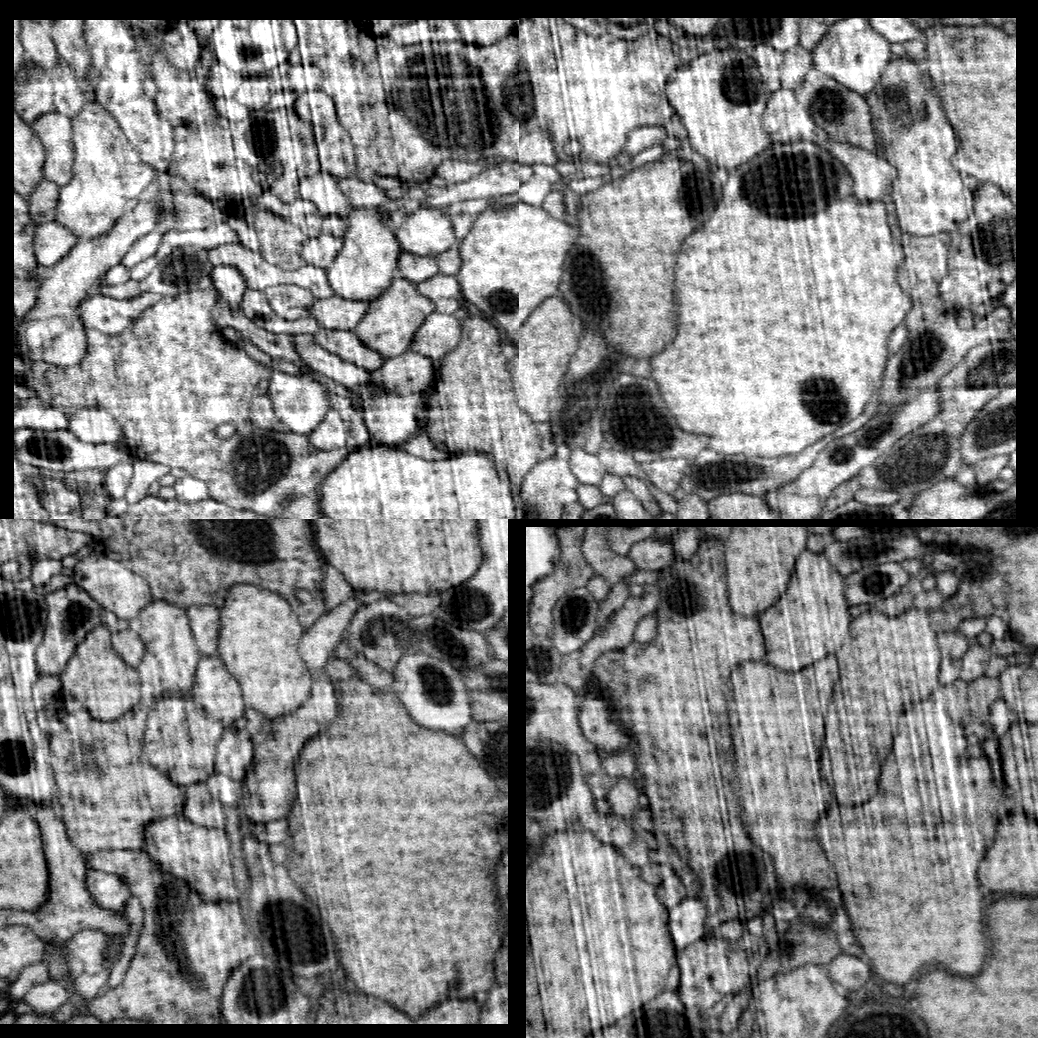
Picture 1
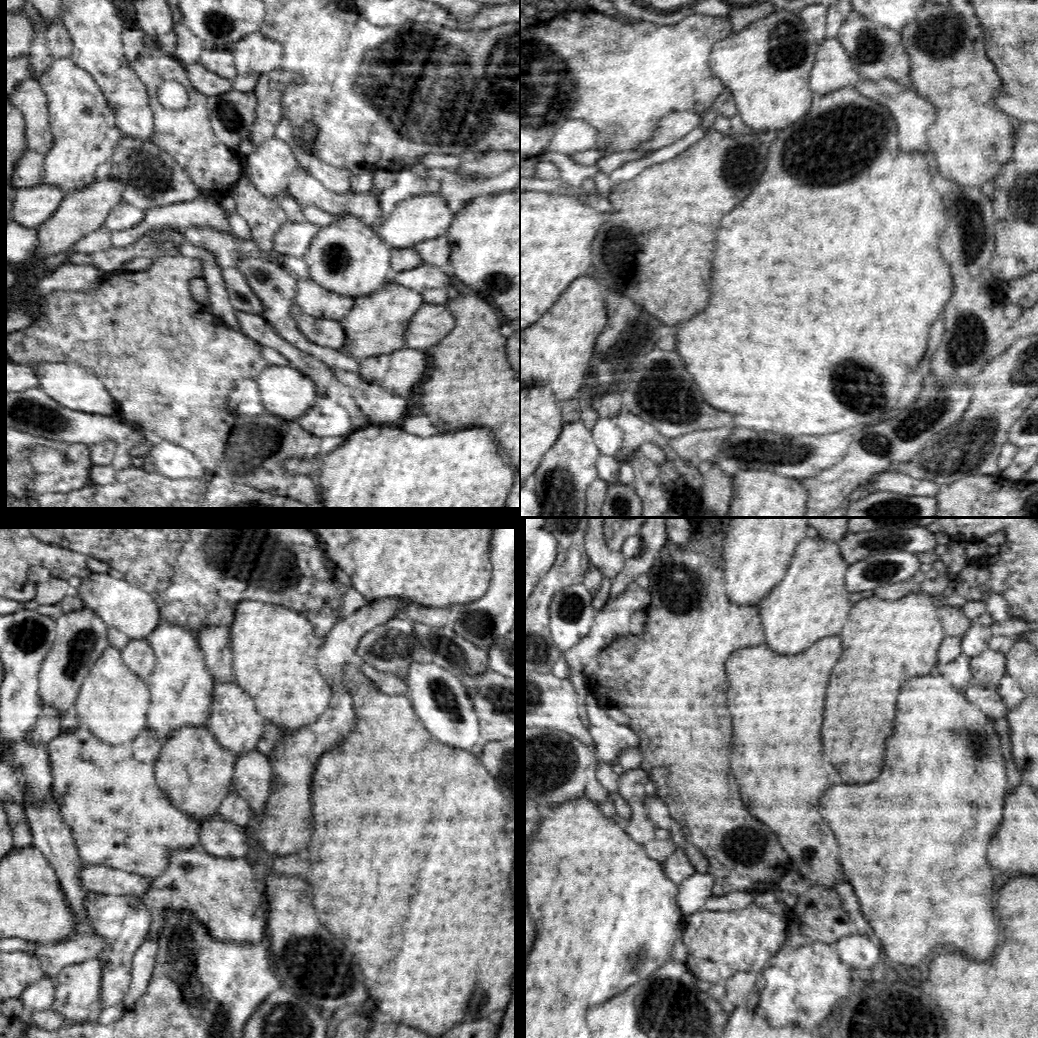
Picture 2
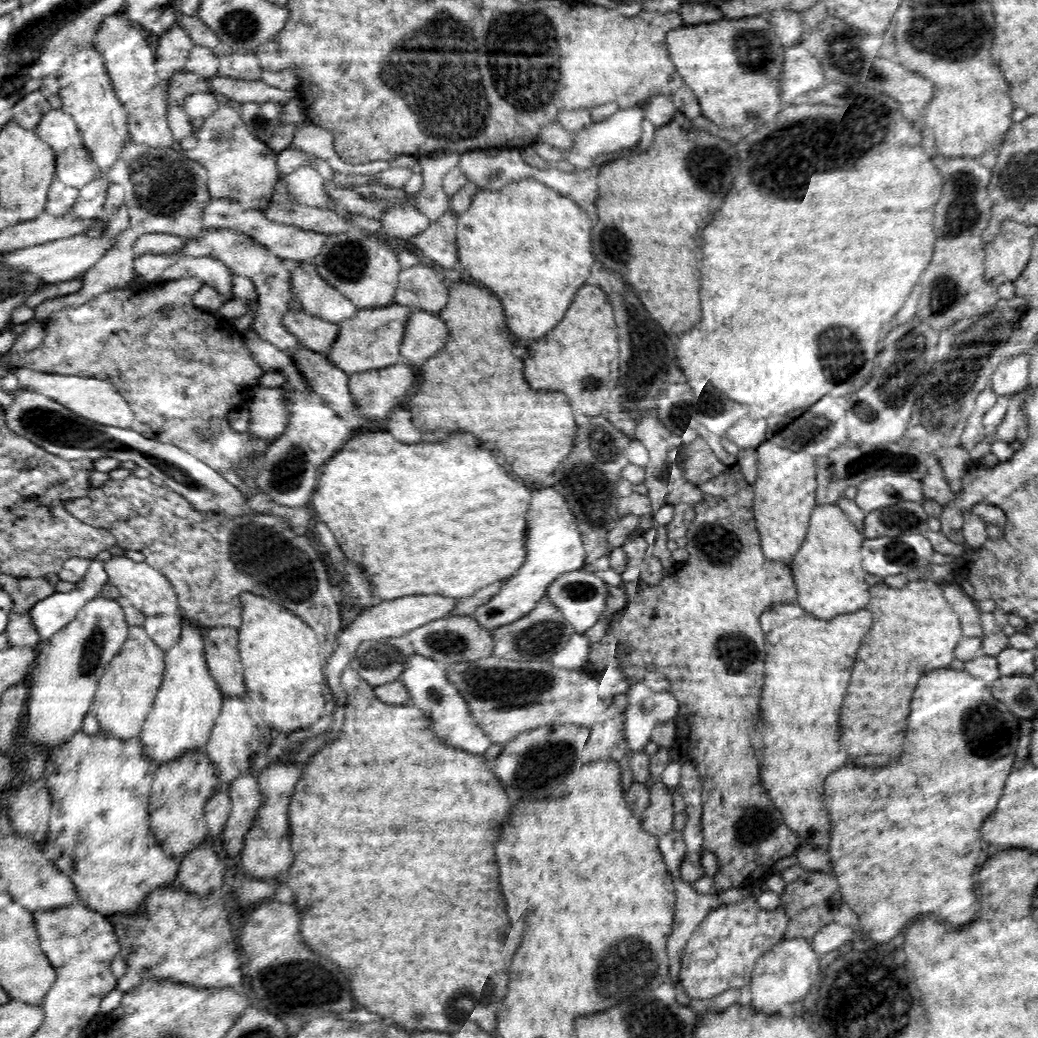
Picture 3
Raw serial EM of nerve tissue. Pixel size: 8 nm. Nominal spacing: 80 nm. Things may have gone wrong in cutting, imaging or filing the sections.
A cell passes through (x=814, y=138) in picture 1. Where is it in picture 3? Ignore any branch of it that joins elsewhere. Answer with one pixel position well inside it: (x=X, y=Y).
(x=802, y=75)

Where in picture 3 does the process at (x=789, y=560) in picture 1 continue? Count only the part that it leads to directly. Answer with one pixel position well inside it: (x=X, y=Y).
(x=786, y=489)

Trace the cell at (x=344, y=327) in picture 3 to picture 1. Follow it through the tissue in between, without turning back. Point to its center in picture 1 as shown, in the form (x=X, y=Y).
(x=391, y=323)

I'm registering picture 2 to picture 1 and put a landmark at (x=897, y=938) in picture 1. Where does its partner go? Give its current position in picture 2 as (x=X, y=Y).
(x=910, y=926)

